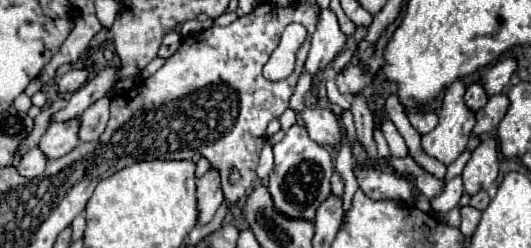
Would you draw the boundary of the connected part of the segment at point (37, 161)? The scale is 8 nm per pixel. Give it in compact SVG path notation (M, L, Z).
M34 146L32 150L28 150L28 152L22 156L22 160L20 160L20 164L18 164L18 172L20 172L22 176L28 176L28 178L40 176L40 174L44 172L46 162L48 162L48 158L46 158L44 152L40 150L40 146Z

